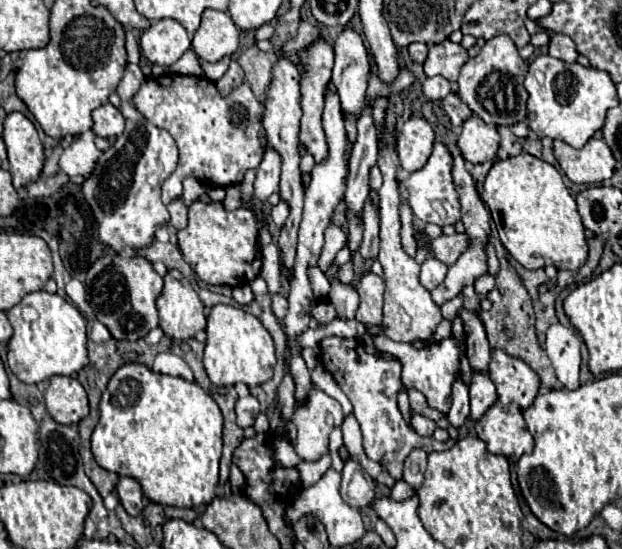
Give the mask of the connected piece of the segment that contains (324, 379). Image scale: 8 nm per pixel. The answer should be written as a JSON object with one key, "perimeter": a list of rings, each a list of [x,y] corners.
{"perimeter":[[[318,364],[318,366],[312,370],[312,380],[314,380],[314,384],[316,384],[318,388],[322,388],[326,394],[330,394],[332,398],[336,398],[336,400],[342,404],[344,416],[348,416],[348,414],[352,412],[352,404],[350,404],[348,396],[340,390],[340,386],[334,382],[332,374],[330,374],[322,364]]]}

